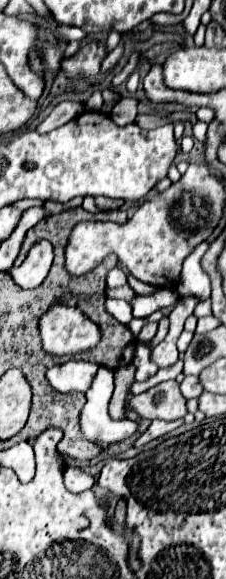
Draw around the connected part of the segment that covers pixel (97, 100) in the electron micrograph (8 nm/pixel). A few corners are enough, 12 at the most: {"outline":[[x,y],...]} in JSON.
{"outline":[[102,90],[94,93],[85,103],[85,111],[99,111],[103,106]]}

